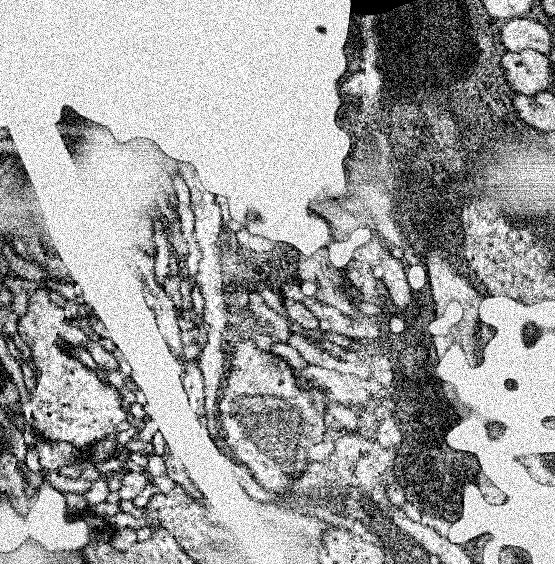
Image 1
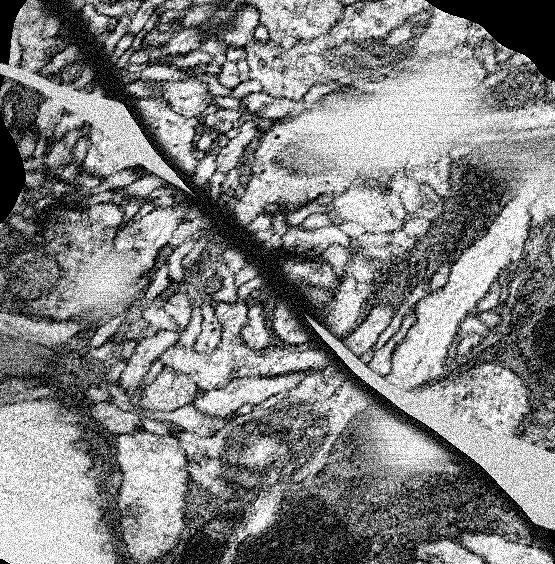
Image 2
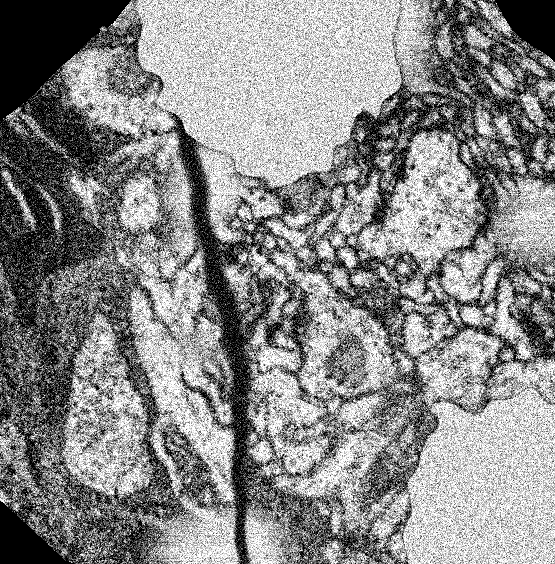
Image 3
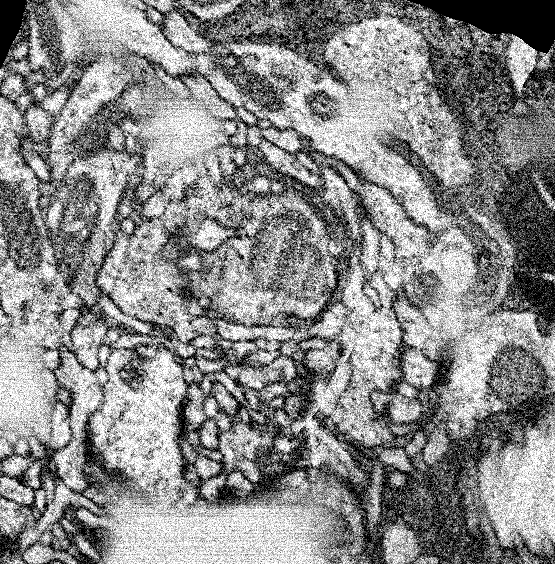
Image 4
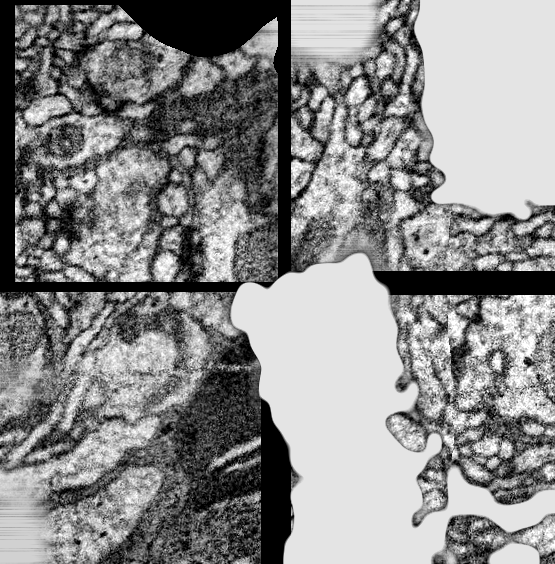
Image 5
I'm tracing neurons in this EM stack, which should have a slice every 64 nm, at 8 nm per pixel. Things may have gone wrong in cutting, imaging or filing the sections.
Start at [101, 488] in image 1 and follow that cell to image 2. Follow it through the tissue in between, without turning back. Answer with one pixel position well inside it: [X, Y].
[193, 59]

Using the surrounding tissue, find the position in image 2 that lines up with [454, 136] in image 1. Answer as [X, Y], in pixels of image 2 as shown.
[371, 484]

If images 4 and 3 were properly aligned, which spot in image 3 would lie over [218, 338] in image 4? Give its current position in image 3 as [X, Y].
[300, 262]

